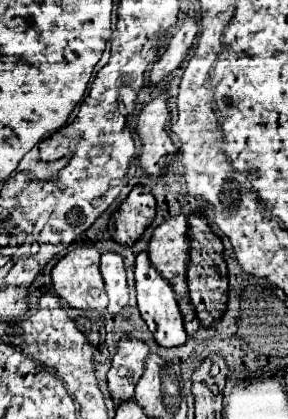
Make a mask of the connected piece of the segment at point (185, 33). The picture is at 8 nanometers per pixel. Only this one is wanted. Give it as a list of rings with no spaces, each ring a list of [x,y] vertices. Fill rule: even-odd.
[[[185,17],[181,29],[169,39],[161,59],[153,65],[149,87],[155,87],[163,79],[167,79],[175,69],[179,69],[179,65],[185,61],[185,57],[193,45],[195,35],[197,35],[197,21],[193,17]]]

